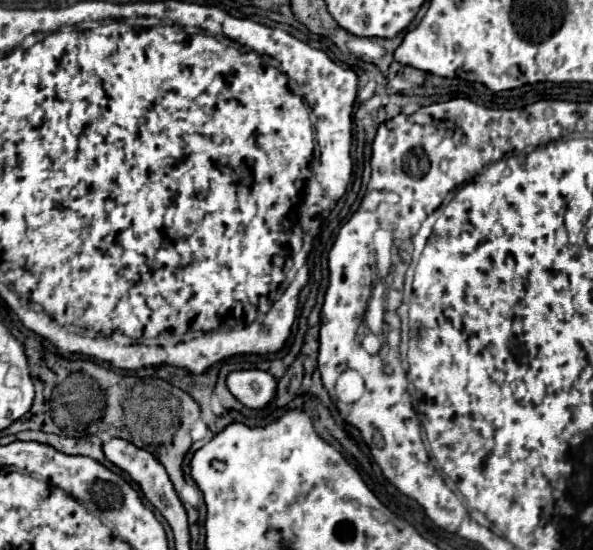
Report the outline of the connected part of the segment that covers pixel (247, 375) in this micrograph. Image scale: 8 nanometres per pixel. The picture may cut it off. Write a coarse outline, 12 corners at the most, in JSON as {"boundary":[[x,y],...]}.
{"boundary":[[232,371],[228,391],[246,407],[262,409],[276,393],[266,371]]}

